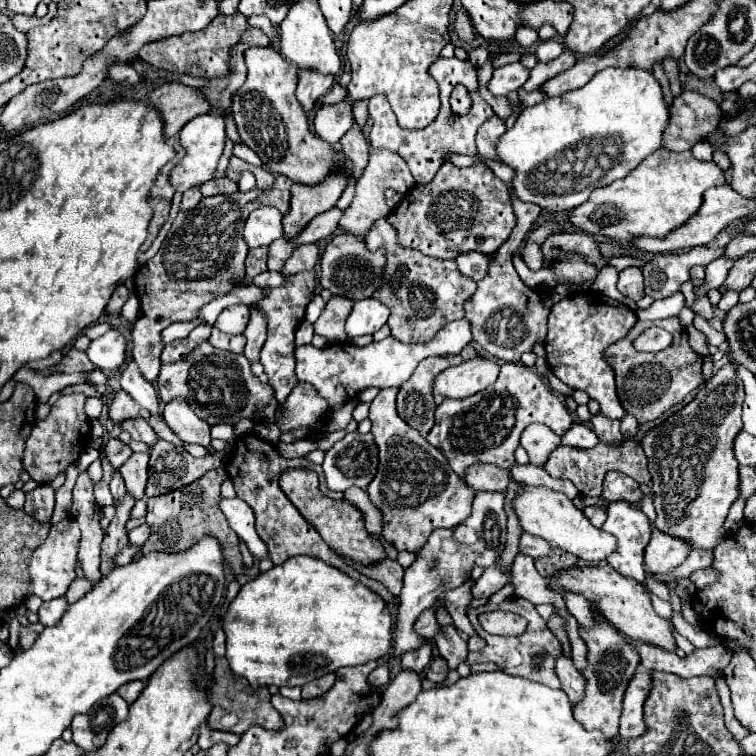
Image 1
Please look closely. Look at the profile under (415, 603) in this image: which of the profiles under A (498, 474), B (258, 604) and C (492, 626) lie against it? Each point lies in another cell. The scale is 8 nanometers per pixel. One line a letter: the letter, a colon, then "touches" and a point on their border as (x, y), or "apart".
A: touches (490, 491)
B: touches (391, 635)
C: apart

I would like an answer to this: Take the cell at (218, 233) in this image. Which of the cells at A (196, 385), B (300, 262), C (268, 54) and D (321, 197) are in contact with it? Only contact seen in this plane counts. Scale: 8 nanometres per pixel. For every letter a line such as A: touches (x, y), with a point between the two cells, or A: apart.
A: touches (159, 371)
B: apart
C: touches (287, 177)
D: touches (289, 199)

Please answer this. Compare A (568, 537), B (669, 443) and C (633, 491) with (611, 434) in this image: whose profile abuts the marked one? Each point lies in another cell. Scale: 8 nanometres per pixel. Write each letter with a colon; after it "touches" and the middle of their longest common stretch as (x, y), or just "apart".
A: apart
B: apart
C: apart

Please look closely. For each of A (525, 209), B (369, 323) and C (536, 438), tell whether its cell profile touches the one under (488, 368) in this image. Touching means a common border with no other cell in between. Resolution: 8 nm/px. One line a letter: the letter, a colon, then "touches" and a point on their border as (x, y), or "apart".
A: touches (493, 357)
B: apart
C: apart

